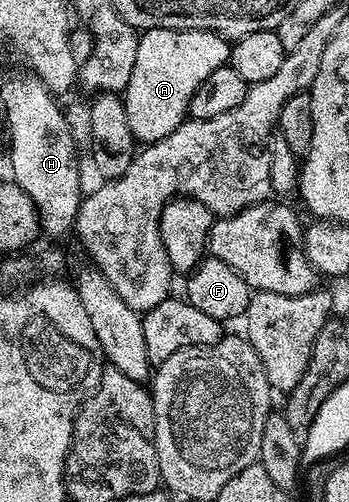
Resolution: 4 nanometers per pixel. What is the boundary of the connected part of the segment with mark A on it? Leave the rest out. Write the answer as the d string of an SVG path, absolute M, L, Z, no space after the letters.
M150 27L139 36L139 46L136 50L136 63L132 69L131 79L128 80L124 90L124 100L126 102L126 110L128 111L128 127L132 127L135 138L142 143L153 143L164 139L168 135L172 135L172 131L176 131L176 127L180 127L182 122L187 120L190 104L192 103L192 95L196 95L196 91L200 87L200 83L204 79L208 79L208 75L212 75L212 71L216 71L216 67L227 64L230 59L231 42L223 37L221 33L215 33L213 29L200 29L197 27L186 27L190 29L158 29L159 27Z

